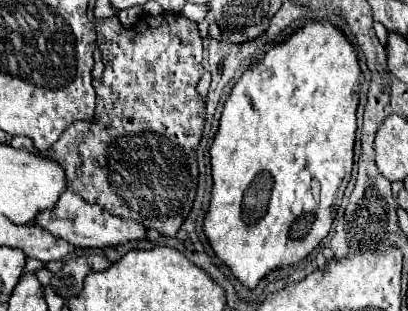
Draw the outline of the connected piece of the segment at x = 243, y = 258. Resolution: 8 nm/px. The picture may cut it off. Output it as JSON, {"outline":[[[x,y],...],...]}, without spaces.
{"outline":[[[306,21],[300,29],[296,29],[292,35],[288,35],[284,41],[274,45],[260,61],[252,63],[248,71],[240,77],[240,81],[232,87],[232,93],[224,105],[220,125],[210,149],[210,161],[212,161],[212,201],[206,213],[204,231],[214,247],[214,253],[230,267],[232,273],[236,273],[236,279],[248,287],[254,289],[262,277],[266,277],[270,271],[284,267],[284,265],[296,265],[300,259],[304,259],[330,231],[330,225],[334,221],[336,209],[340,207],[344,189],[350,179],[352,163],[354,163],[354,133],[356,133],[356,107],[358,107],[358,91],[354,89],[362,79],[362,71],[358,65],[358,57],[354,51],[354,45],[350,39],[332,23],[328,21]]]}

